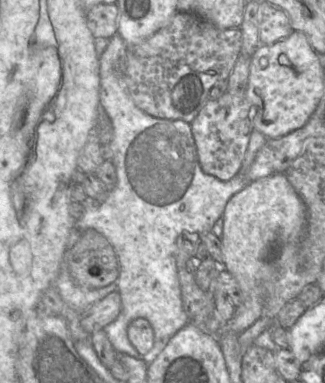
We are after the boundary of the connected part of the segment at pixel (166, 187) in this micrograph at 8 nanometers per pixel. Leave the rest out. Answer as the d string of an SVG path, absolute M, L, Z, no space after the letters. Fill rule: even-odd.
M115 34L113 35L110 40L109 44L106 48L106 50L103 52L103 54L100 56L100 104L101 106L106 110L108 115L110 116L113 127L114 127L114 135L113 139L110 143L110 147L113 151L113 158L112 162L116 168L117 173L117 184L115 188L111 191L108 191L108 196L104 200L97 200L92 198L86 198L84 202L80 202L84 205L84 213L80 217L80 219L77 219L75 221L75 228L78 229L81 232L84 232L89 229L94 229L104 235L108 241L111 243L113 249L115 250L115 253L118 257L119 261L119 276L117 279L117 291L120 294L121 297L121 312L119 313L118 317L109 323L107 326L103 328L105 331L110 343L112 344L113 348L118 354L127 354L135 359L143 360L146 362L147 365L149 365L156 356L163 350L163 348L166 346L168 341L185 325L189 323L189 319L183 309L182 305L182 298L181 298L181 290L180 290L180 283L179 283L179 277L178 277L178 271L176 266L176 255L177 255L177 247L176 247L176 240L180 233L183 231L192 231L196 232L200 235L200 240L202 242L202 236L208 232L212 231L212 227L214 226L215 222L220 218L223 217L224 210L226 207L227 202L229 199L242 189L244 189L251 181L248 176L248 171L253 163L258 151L261 149L261 147L265 144L267 141L267 137L254 128L254 130L251 133L249 145L242 163L242 166L239 170L239 172L230 180L224 181L220 180L217 177L205 173L200 165L199 157L198 157L198 151L195 143L194 136L192 134L191 124L184 121L184 120L171 120L166 118L157 118L153 117L143 110L141 110L133 101L126 81L125 81L125 74L120 72L120 59L125 58L125 50L126 50L126 42L124 39L119 35ZM137 318L145 318L149 321L151 324L153 331L154 331L154 345L149 353L142 356L139 354L139 352L135 349L135 347L131 344L128 335L127 335L127 328L129 324Z

